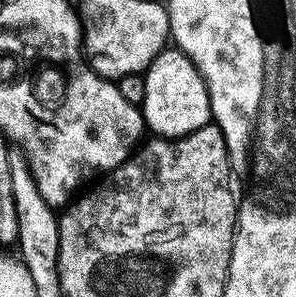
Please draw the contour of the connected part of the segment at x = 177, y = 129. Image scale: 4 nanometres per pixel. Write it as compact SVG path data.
M168 47L155 56L155 62L145 73L147 86L141 104L141 112L148 130L152 134L163 139L174 139L176 137L187 137L190 133L195 133L205 124L212 120L210 96L207 94L207 84L204 83L199 70L195 68L187 56L179 52L178 48Z

